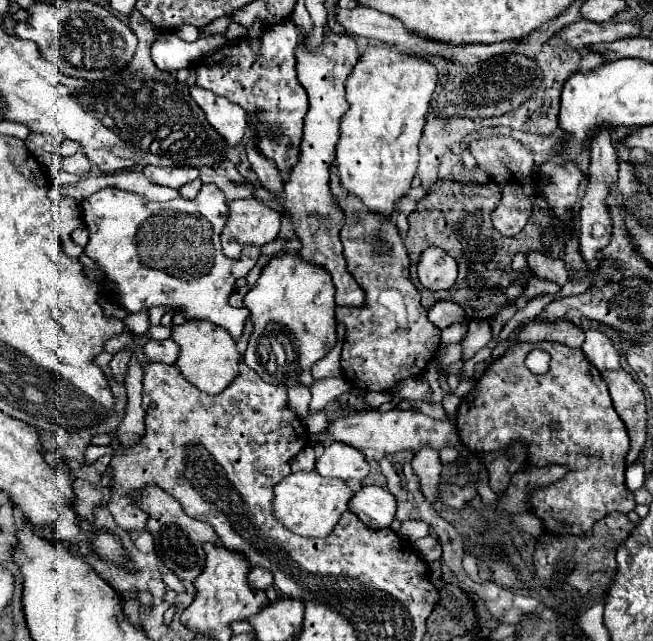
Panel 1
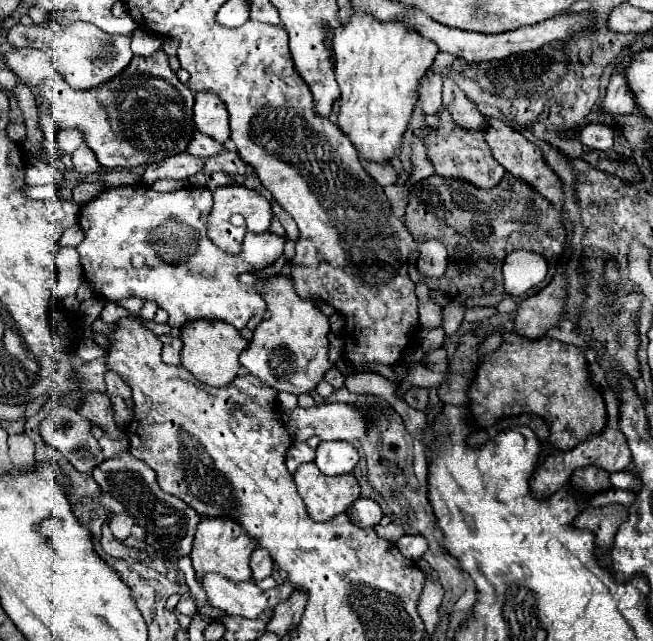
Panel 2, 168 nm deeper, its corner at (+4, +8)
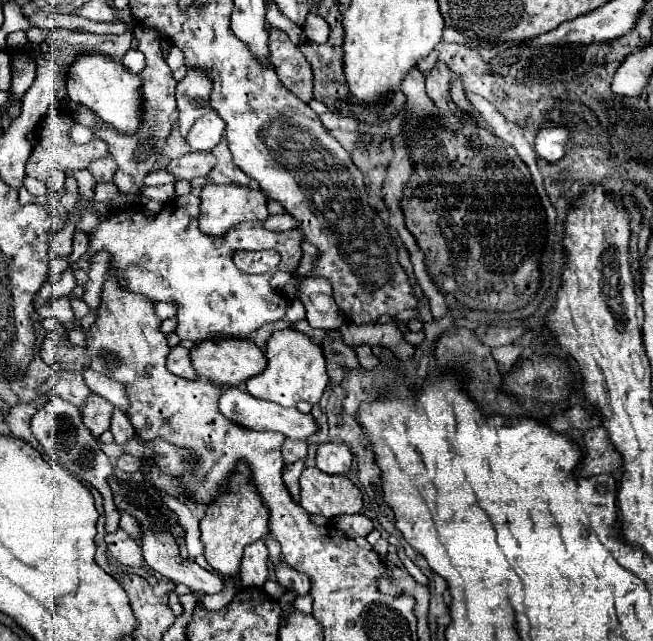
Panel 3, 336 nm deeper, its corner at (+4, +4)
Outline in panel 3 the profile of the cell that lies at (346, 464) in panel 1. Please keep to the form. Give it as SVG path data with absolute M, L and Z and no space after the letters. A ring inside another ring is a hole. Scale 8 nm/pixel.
M324 443L316 453L316 467L324 473L348 473L352 465L352 451L344 443Z

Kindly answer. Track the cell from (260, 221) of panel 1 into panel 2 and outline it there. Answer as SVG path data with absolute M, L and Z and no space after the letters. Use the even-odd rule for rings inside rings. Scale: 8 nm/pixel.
M226 185L226 187L216 187L212 191L212 197L214 197L214 205L208 215L208 237L222 251L238 255L242 251L242 241L246 233L268 231L270 219L272 219L272 207L270 207L270 201L264 195L260 195L260 191L248 189L244 185ZM232 215L242 215L246 225L232 225L230 223Z

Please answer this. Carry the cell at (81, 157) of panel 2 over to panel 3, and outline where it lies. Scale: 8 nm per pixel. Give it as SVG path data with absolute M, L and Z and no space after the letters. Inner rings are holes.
M112 157L96 159L88 165L88 171L96 181L112 181L112 175L116 171L116 163L112 163Z

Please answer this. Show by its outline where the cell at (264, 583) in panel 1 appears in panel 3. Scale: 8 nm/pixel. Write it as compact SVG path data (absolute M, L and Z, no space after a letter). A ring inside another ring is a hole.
M256 541L246 547L240 565L242 587L262 587L268 579L268 547L264 541Z

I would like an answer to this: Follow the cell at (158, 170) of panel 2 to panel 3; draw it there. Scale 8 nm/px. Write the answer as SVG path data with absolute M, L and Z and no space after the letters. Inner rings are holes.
M186 153L178 159L172 159L166 167L166 171L176 179L176 181L192 181L194 177L208 175L210 169L216 165L214 155L210 153Z

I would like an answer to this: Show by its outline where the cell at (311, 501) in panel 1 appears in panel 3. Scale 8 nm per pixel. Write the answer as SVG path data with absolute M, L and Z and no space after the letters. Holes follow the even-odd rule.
M306 467L300 477L300 505L310 515L324 515L328 519L346 515L346 513L360 513L362 509L362 495L360 489L346 477L346 475L328 475L316 467Z

